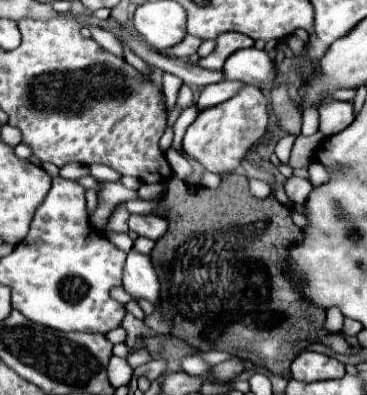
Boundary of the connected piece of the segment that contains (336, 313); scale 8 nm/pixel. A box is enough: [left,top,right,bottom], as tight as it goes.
[324,307,344,333]

